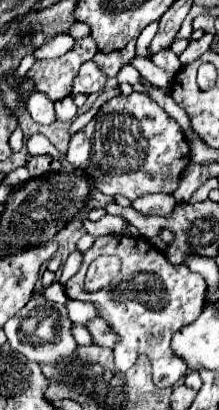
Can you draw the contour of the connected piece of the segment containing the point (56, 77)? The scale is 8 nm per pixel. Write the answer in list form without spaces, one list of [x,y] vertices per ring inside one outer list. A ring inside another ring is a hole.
[[[93,38],[77,40],[75,48],[55,60],[37,60],[27,76],[35,82],[35,90],[45,92],[49,100],[63,100],[71,96],[73,80],[83,62],[91,60],[97,52]]]

